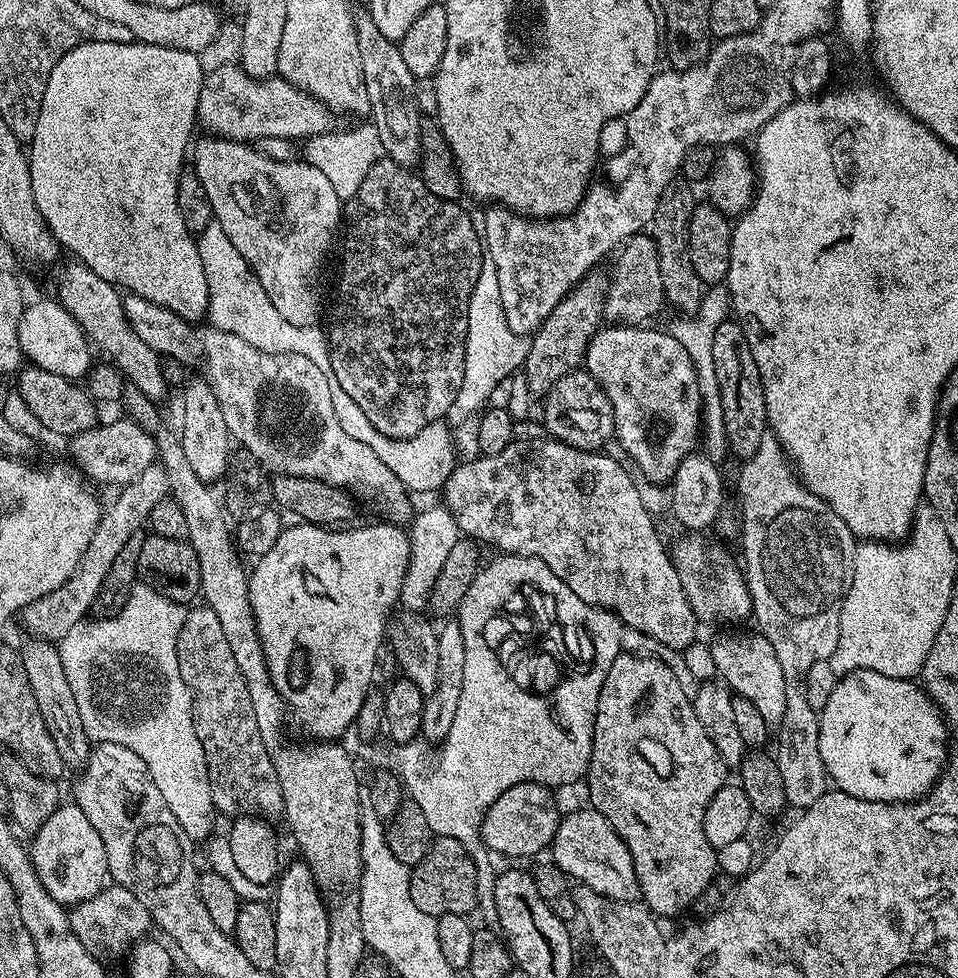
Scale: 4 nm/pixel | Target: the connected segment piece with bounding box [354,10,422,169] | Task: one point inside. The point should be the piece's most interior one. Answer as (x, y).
(390, 88)

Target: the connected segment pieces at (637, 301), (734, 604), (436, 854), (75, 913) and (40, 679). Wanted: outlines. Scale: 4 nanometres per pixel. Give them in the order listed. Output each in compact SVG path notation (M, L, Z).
M648 234L631 236L619 249L615 257L616 265L612 268L612 276L608 280L608 293L604 296L604 320L616 326L640 326L651 316L660 312L660 307L665 307L666 301L662 290L662 270L658 270L658 246L656 241Z
M692 534L688 536L689 540L684 540L674 548L674 563L676 573L680 576L682 590L694 610L697 621L704 624L736 624L739 620L744 620L753 615L752 610L752 591L748 588L748 582L741 565L724 548L708 548L708 544L703 540L704 536Z
M436 836L426 856L411 869L410 898L414 898L414 906L418 906L422 914L430 914L434 918L446 914L468 916L475 913L477 879L474 862L466 852L466 846L449 836Z
M110 884L98 895L78 904L69 911L69 924L74 936L91 952L127 953L152 928L151 916L140 899L117 884Z
M30 638L21 647L23 666L26 676L30 681L34 700L38 703L38 710L42 713L42 720L46 722L47 732L54 738L54 744L62 755L65 767L75 770L83 769L88 763L88 756L92 749L92 742L84 732L82 716L79 713L78 704L74 701L74 692L70 684L66 682L66 672L62 667L62 658L59 647L51 641L39 638Z

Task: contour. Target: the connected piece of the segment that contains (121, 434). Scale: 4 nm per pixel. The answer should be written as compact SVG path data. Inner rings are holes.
M123 419L112 420L109 424L97 423L96 427L71 437L72 456L76 459L75 467L89 481L97 480L100 484L123 486L134 482L134 478L138 478L138 474L142 474L142 470L157 463L156 437L150 435L135 420Z

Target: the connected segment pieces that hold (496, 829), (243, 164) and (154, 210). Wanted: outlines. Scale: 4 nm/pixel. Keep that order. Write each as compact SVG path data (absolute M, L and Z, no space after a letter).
M518 783L491 804L481 821L482 839L491 853L522 858L551 847L561 817L555 802L550 800L550 792L545 784Z
M211 134L205 135L204 138L205 140L200 141L197 139L194 144L194 152L196 148L194 169L198 178L201 179L202 186L205 187L206 198L212 207L215 223L220 224L222 230L226 230L230 242L238 246L238 254L246 258L246 262L252 268L252 273L258 278L258 282L262 282L262 290L266 290L270 302L274 302L274 310L278 310L278 314L282 314L282 318L286 318L286 322L294 326L313 327L319 321L316 319L320 316L320 283L324 280L324 263L328 260L328 247L331 246L332 239L336 236L336 227L339 226L340 220L342 224L342 201L338 198L338 194L334 194L334 186L330 186L330 178L322 174L322 170L318 170L310 163L301 162L299 159L274 161L273 158L264 157L251 143L240 143Z
M90 42L70 50L46 82L38 126L30 141L32 149L26 152L34 202L61 249L69 248L79 263L106 282L153 300L189 322L208 311L197 237L188 232L178 210L179 176L186 168L184 151L189 151L192 127L198 124L198 98L206 73L200 60L195 52L139 42Z

